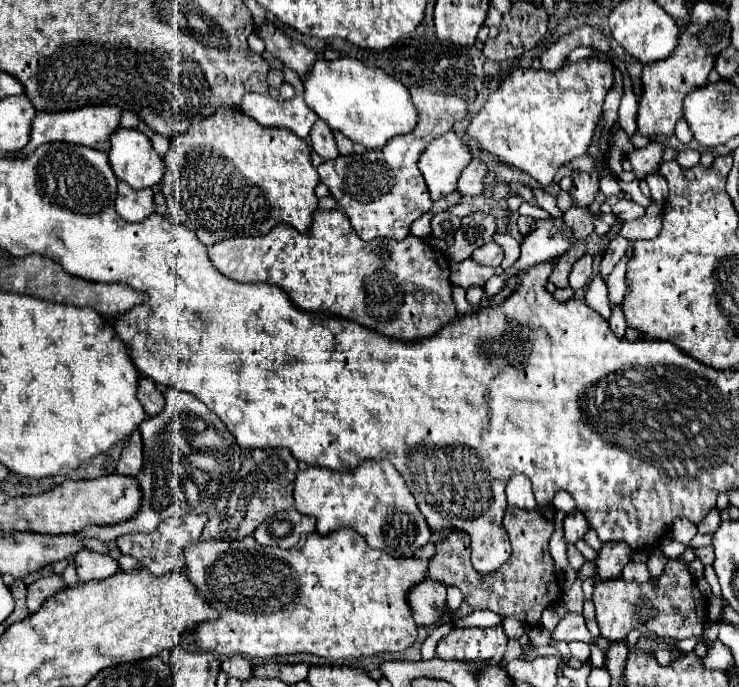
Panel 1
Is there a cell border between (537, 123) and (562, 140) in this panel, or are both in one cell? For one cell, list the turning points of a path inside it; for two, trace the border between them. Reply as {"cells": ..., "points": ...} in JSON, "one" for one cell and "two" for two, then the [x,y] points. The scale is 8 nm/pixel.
{"cells":"one","points":[[549,133]]}

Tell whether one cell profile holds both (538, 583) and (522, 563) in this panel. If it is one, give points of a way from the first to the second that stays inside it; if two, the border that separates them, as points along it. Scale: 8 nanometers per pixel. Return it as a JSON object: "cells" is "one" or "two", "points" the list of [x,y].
{"cells":"one","points":[[529,573]]}

